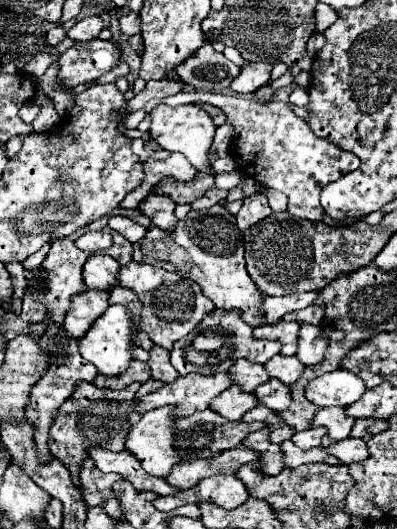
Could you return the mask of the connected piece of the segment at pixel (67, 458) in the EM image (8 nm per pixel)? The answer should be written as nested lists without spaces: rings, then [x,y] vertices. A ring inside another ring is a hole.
[[[76,383],[76,391],[60,405],[60,411],[50,429],[50,453],[64,463],[70,471],[72,481],[78,485],[78,471],[82,469],[82,461],[88,457],[88,445],[84,441],[124,441],[126,431],[138,423],[138,413],[134,411],[136,403],[134,393],[138,391],[138,383],[122,391],[98,389],[92,383]]]

